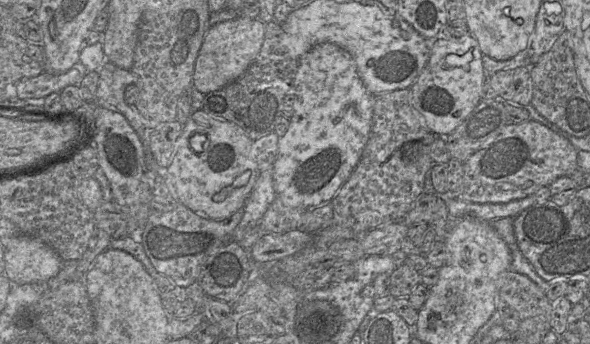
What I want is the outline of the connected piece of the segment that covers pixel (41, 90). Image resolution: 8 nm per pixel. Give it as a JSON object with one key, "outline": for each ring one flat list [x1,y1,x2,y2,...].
{"outline":[[78,62,71,69,62,73,42,72,35,77,22,78,16,82,17,97,20,99,36,98,35,100,43,100,51,93,60,93,66,86,79,85,86,73,85,68]]}

